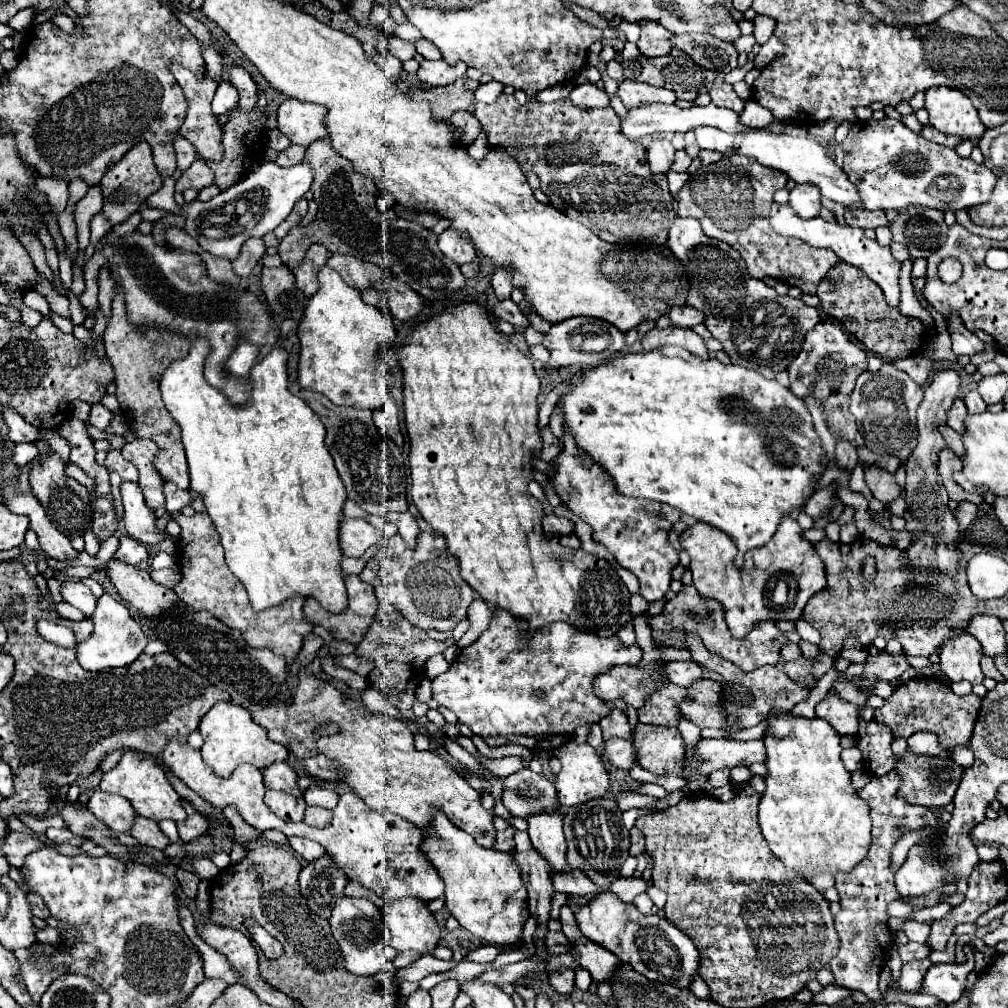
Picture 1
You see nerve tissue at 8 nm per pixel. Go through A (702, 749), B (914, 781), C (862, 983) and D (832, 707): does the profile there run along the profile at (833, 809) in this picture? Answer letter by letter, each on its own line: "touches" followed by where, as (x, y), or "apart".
A: touches (765, 750)
B: apart
C: touches (870, 835)
D: touches (829, 724)

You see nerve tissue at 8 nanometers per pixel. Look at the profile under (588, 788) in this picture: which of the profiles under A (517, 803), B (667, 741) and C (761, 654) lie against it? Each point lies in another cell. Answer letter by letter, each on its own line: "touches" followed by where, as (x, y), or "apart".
A: touches (557, 796)
B: apart
C: apart

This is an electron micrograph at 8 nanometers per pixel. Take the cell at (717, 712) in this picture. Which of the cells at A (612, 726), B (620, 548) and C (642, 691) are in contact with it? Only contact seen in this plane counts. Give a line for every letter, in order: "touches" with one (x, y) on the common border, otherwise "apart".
A: apart
B: apart
C: apart

